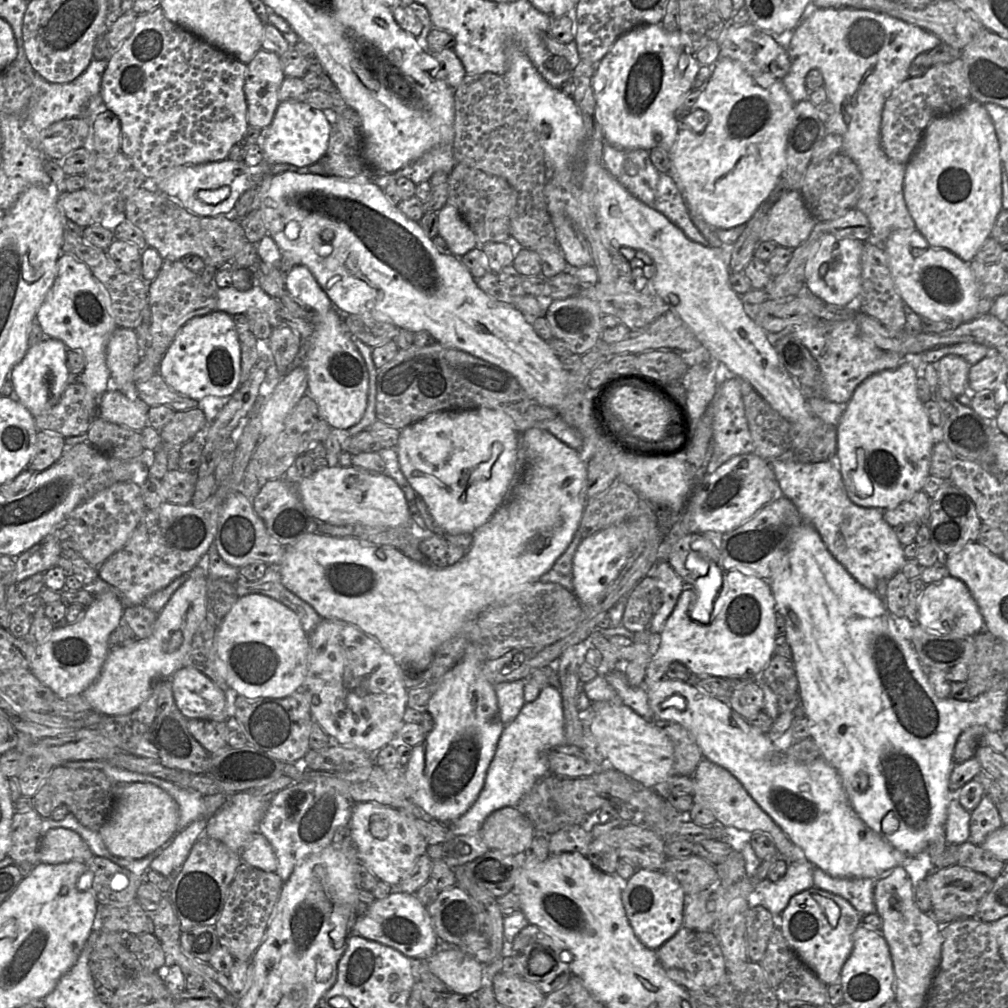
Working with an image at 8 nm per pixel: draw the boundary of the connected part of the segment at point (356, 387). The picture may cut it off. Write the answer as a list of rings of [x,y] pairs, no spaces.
[[[294,265],[286,270],[285,285],[294,297],[316,313],[305,365],[308,394],[317,403],[322,417],[332,429],[347,430],[362,419],[367,408],[369,373],[364,358],[345,325],[345,315],[335,308],[306,266]]]

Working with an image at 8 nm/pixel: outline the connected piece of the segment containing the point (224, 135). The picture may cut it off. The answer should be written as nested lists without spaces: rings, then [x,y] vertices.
[[[157,7],[138,15],[133,32],[108,59],[99,96],[121,123],[121,152],[147,179],[173,167],[222,161],[249,127],[244,85],[247,65],[171,22]]]

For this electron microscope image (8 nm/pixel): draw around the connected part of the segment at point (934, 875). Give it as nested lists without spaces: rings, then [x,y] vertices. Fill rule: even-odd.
[[[958,864],[933,870],[925,880],[931,897],[930,914],[941,926],[957,919],[974,917],[980,901],[991,890],[994,882],[985,874]]]

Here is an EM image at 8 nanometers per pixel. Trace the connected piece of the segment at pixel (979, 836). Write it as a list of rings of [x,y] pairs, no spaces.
[[[985,794],[979,805],[970,812],[969,841],[981,845],[985,839],[1003,824],[992,799]]]

